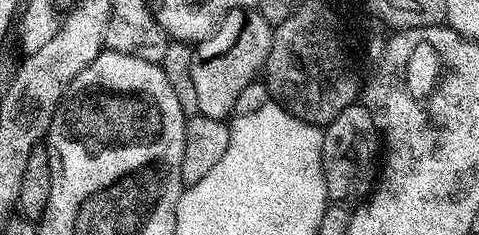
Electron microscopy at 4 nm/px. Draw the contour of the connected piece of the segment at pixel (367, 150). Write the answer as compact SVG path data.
M355 104L343 108L332 123L323 127L324 139L322 140L322 172L328 193L328 201L332 204L356 204L367 199L374 189L378 178L378 163L382 158L382 139L380 129L374 124L374 116L370 116L367 106Z

